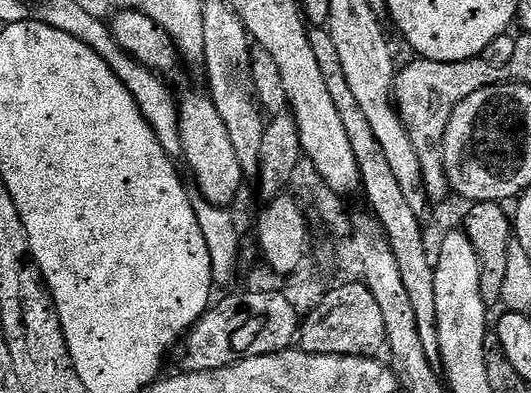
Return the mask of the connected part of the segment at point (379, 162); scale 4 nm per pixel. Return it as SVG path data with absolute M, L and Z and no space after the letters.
M311 27L309 29L312 51L316 63L320 65L324 83L331 96L340 119L348 134L348 143L352 146L352 155L356 158L356 166L360 170L361 195L366 195L370 203L373 219L377 220L386 241L390 243L392 254L396 254L396 266L400 266L400 278L404 278L404 287L408 289L408 299L412 302L412 311L416 313L416 326L420 333L420 343L424 346L424 354L428 354L428 362L441 365L440 330L436 324L436 278L434 277L434 260L432 252L426 249L426 236L422 233L423 221L408 206L408 198L404 198L404 190L400 190L400 182L396 182L396 174L392 174L392 166L388 166L388 158L380 146L372 125L352 95L348 86L348 78L344 78L344 66L340 66L340 57L326 28Z

